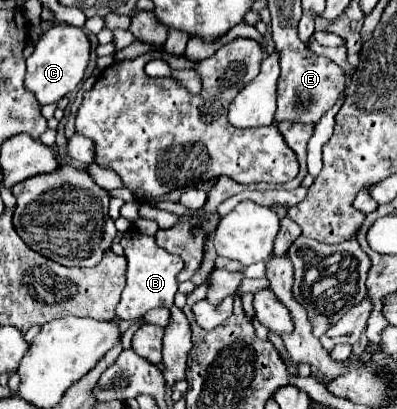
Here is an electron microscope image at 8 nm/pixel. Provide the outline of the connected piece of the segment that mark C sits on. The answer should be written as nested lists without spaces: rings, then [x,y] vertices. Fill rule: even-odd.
[[[70,25],[52,27],[40,37],[40,41],[34,47],[34,53],[26,59],[28,65],[28,73],[24,79],[26,89],[34,93],[40,105],[58,103],[62,97],[78,89],[88,65],[88,55],[90,55],[90,41],[82,29]]]

